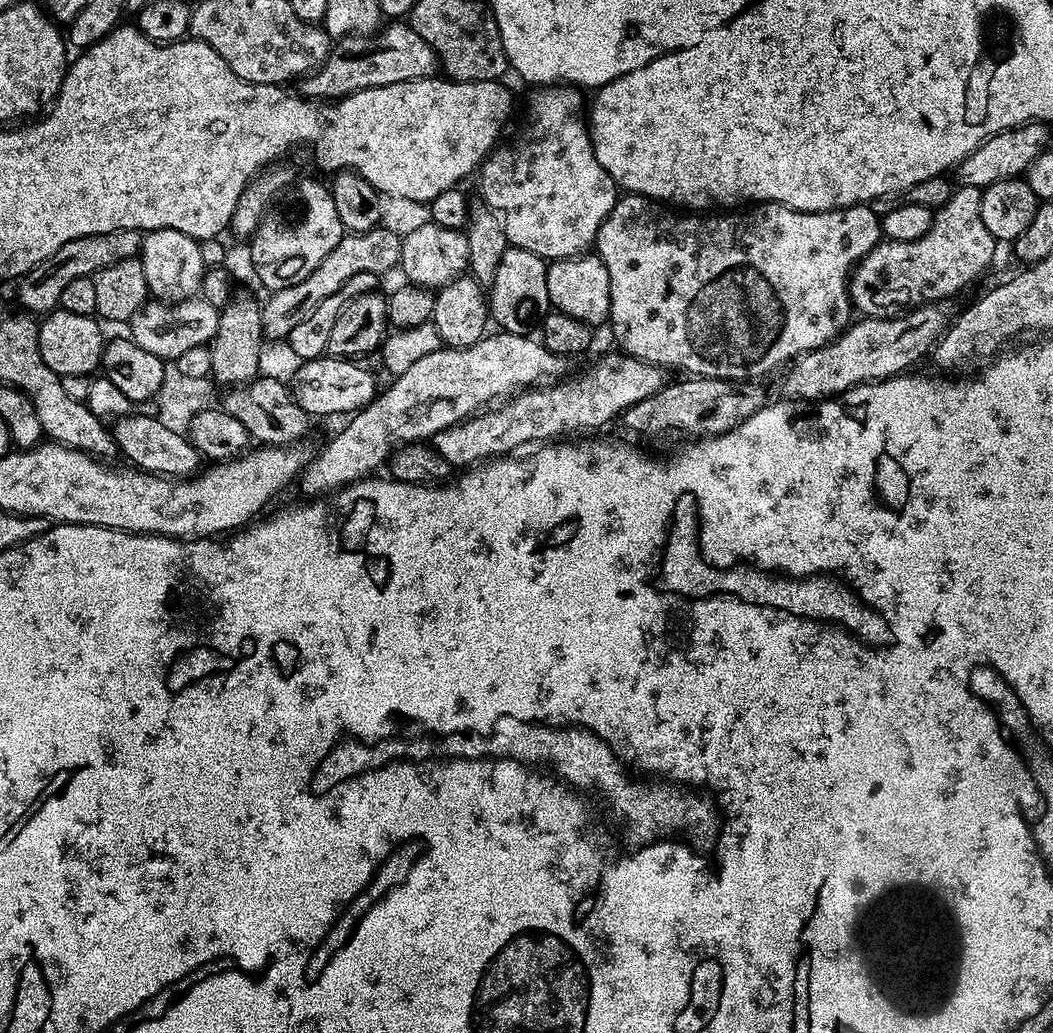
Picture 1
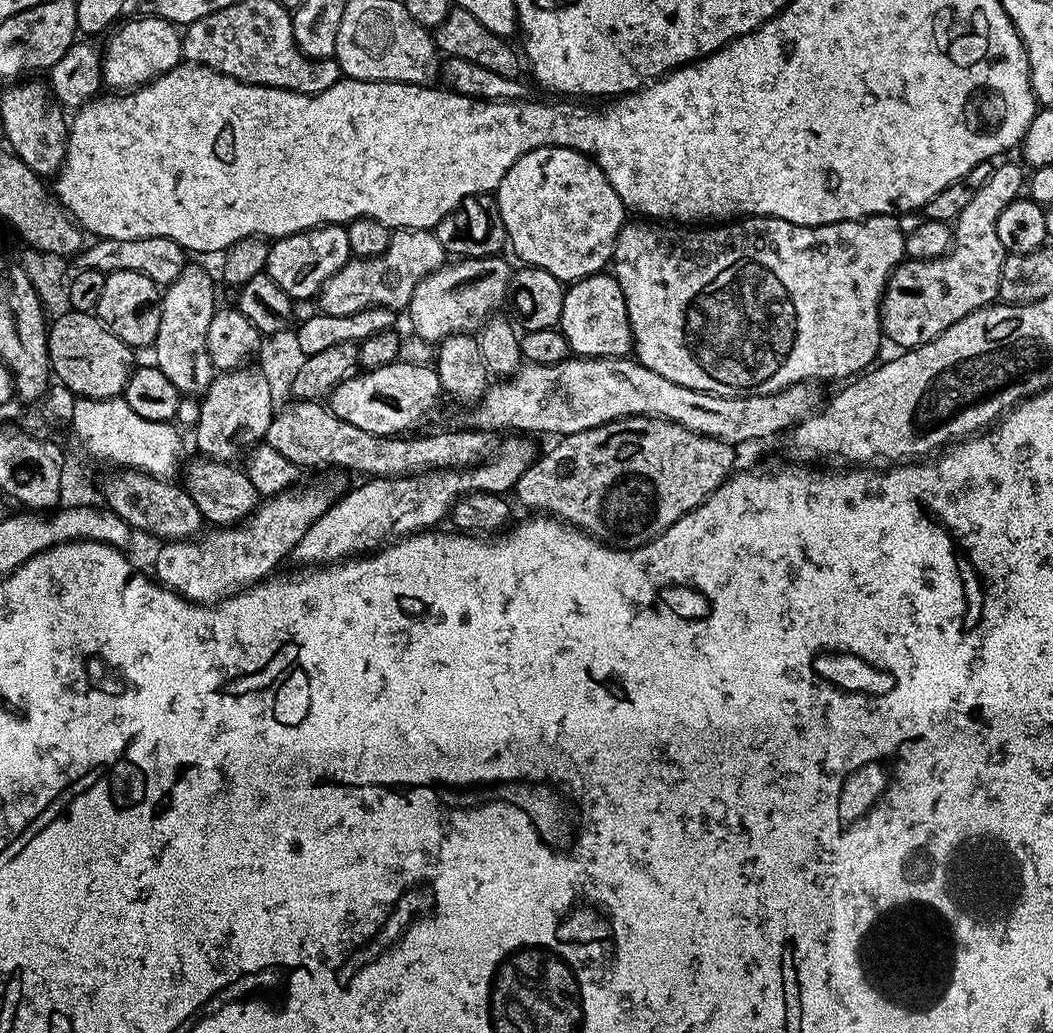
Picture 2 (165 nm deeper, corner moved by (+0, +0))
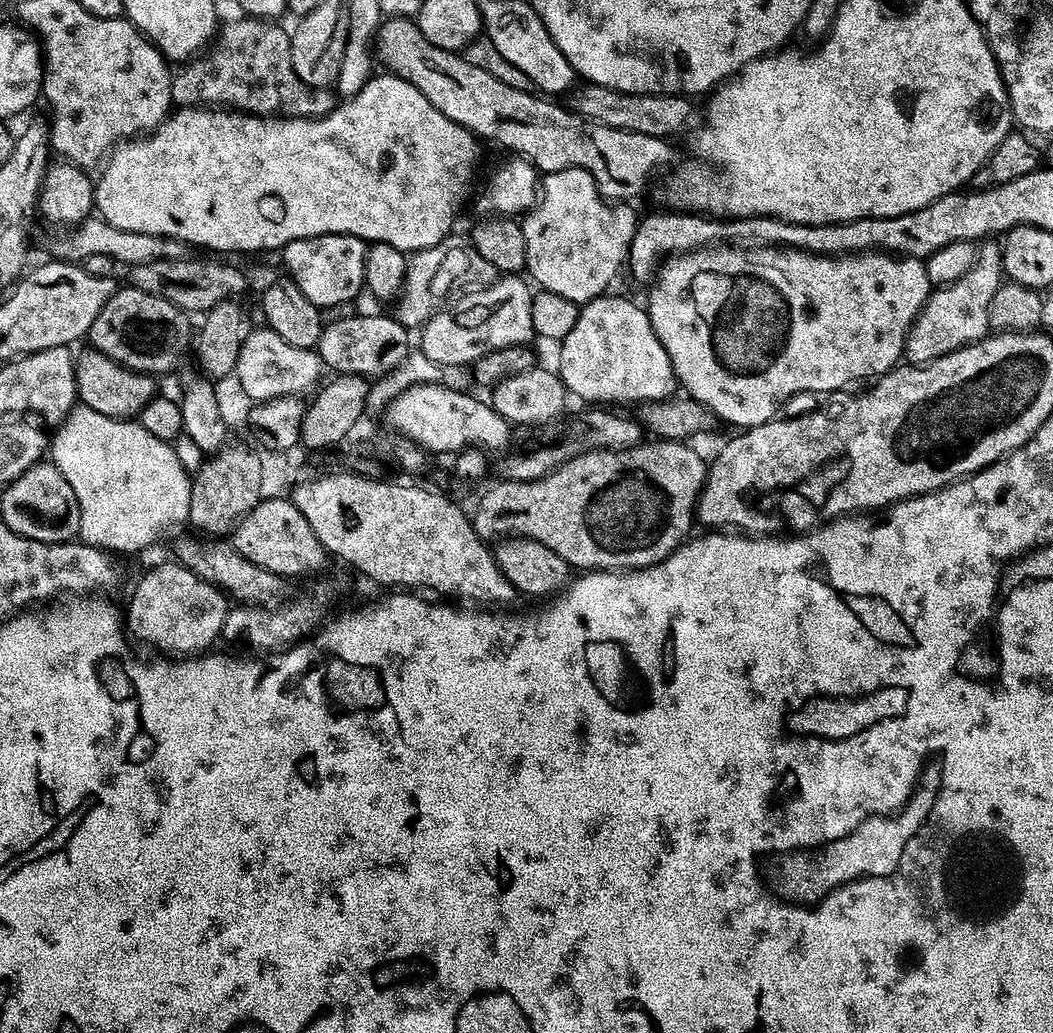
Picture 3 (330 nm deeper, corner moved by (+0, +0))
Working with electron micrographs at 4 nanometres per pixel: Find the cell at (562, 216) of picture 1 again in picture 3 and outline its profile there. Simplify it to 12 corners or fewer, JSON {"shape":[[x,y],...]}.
{"shape":[[586,170],[523,213],[527,275],[583,306],[628,259],[638,215]]}

